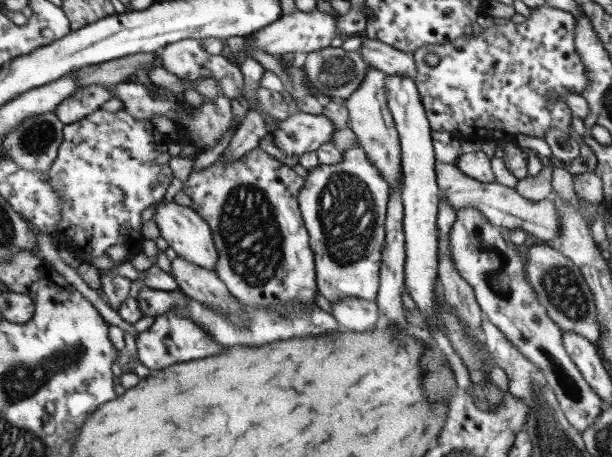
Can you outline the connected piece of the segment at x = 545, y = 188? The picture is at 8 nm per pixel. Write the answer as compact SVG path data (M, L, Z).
M538 155L539 160L543 164L543 168L536 175L527 175L527 177L519 179L515 185L516 191L527 200L545 200L551 197L554 190L551 187L551 176L553 175L552 166L556 163L552 157Z

